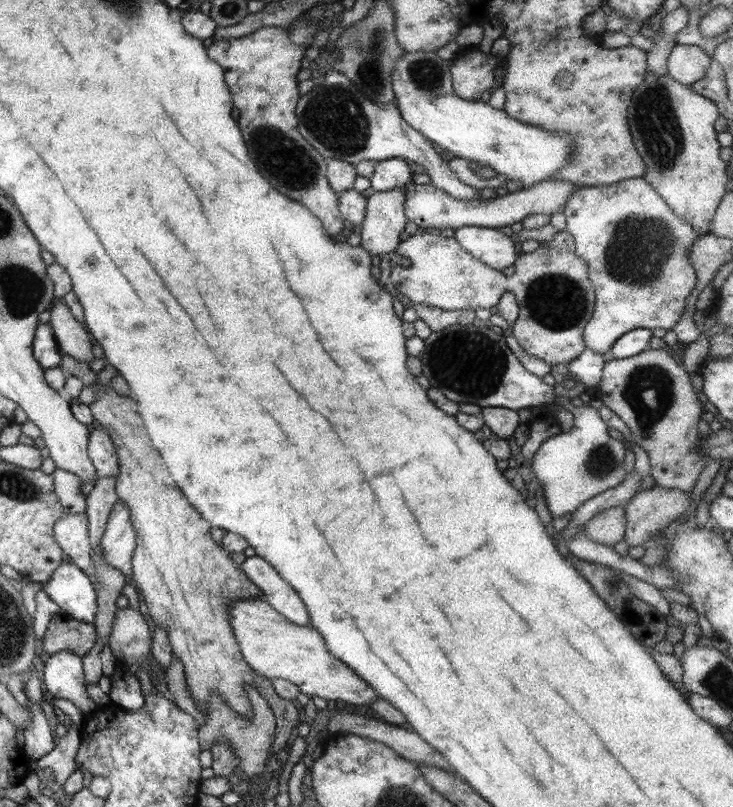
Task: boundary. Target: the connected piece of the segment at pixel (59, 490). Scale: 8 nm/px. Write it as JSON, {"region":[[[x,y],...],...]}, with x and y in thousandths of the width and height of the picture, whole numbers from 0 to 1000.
{"region":[[[76,581],[74,589],[74,610],[79,615],[89,638],[117,637],[117,617],[109,603],[111,592],[97,585]]]}

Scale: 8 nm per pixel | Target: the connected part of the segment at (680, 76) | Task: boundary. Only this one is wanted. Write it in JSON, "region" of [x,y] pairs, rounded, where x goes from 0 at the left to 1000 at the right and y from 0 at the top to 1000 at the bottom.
{"region":[[[920,56],[910,74],[913,94],[939,107],[958,99],[969,81],[970,73],[952,57]]]}

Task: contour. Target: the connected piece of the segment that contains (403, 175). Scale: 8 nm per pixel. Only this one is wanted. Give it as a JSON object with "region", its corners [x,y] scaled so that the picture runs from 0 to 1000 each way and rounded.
{"region":[[[531,196],[514,202],[506,223],[508,235],[527,238],[561,226],[563,213],[551,197]]]}

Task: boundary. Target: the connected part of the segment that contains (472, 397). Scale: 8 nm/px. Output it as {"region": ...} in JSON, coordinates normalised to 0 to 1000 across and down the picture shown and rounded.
{"region":[[[625,399],[606,409],[589,410],[580,421],[578,439],[574,441],[577,465],[584,468],[589,481],[596,481],[606,487],[606,491],[625,501],[649,501],[658,506],[685,504],[700,509],[707,509],[709,506],[753,503],[759,496],[756,480],[745,476],[741,468],[720,461],[694,430],[690,426],[690,414],[677,413],[666,408],[666,404],[649,405],[644,400]]]}

